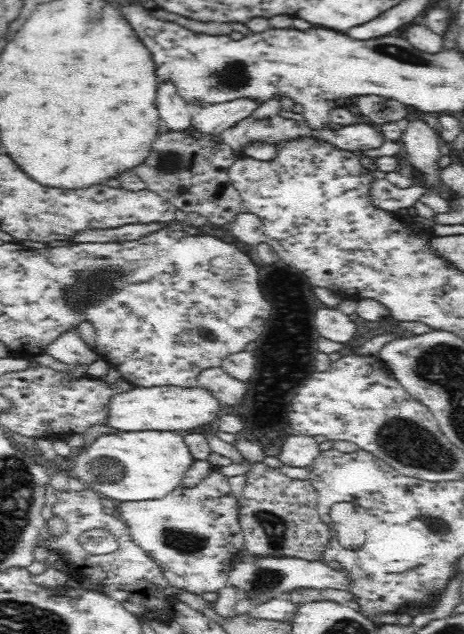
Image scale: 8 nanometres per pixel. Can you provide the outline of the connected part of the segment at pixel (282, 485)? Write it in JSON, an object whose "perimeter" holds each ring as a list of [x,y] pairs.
{"perimeter":[[[262,462],[249,465],[239,498],[237,520],[243,536],[243,548],[251,560],[322,562],[330,535],[329,527],[317,513],[317,497],[316,491],[305,480],[289,478],[279,469]]]}

